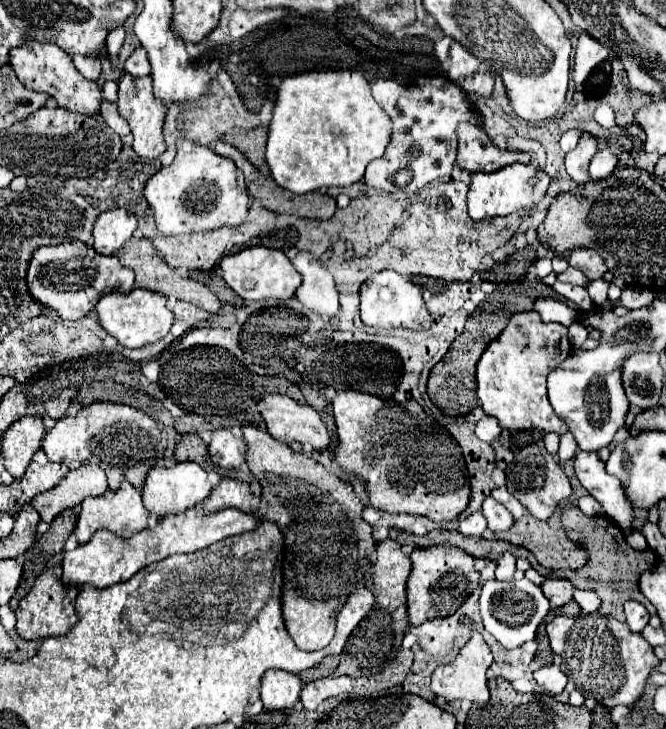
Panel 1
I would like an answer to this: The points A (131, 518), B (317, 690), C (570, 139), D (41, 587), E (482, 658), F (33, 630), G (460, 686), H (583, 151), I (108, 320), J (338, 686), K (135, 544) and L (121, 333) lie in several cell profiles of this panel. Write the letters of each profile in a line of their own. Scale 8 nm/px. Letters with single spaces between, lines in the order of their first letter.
A
B J
C
D F
E G
H
I L
K

